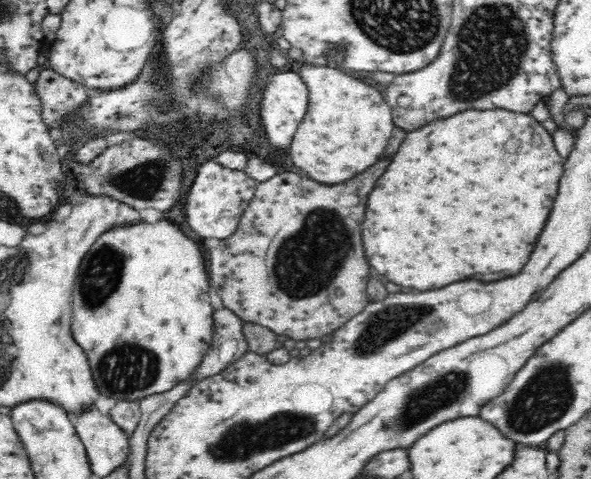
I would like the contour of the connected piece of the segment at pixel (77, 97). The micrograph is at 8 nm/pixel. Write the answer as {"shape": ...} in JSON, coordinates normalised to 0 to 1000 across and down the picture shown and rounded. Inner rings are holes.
{"shape":[[[74,140],[61,169],[61,192],[73,217],[73,253],[93,296],[100,299],[95,286],[103,286],[96,267],[103,248],[130,232],[134,219],[151,207],[144,180]]]}

